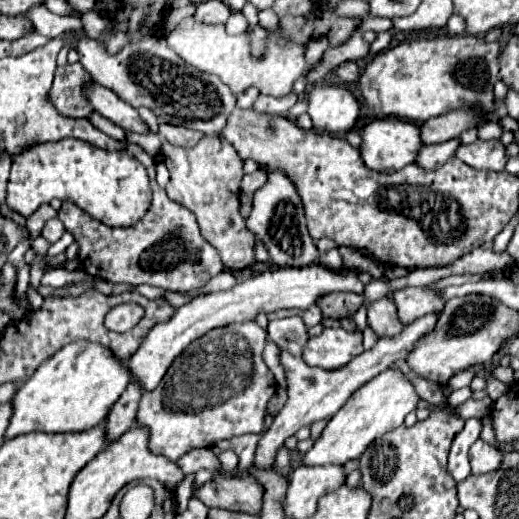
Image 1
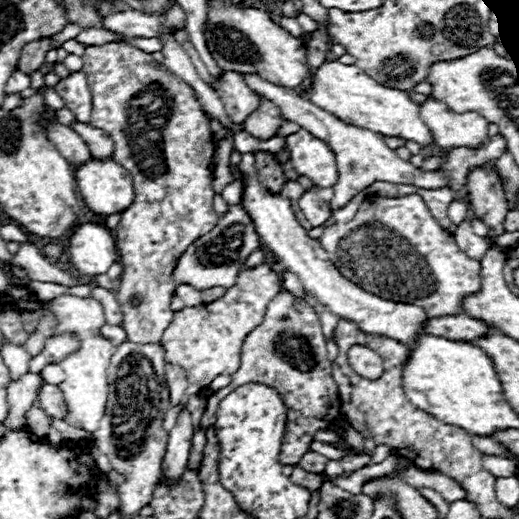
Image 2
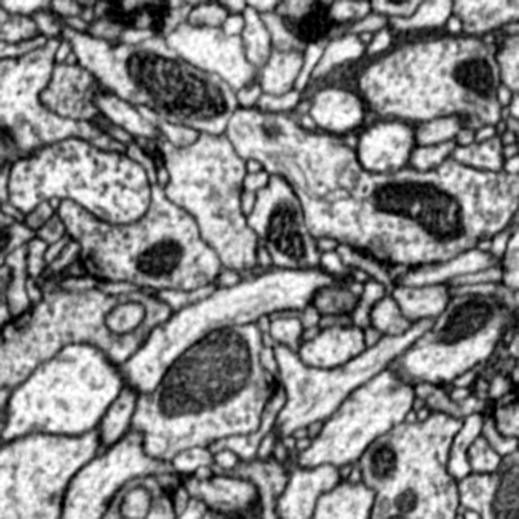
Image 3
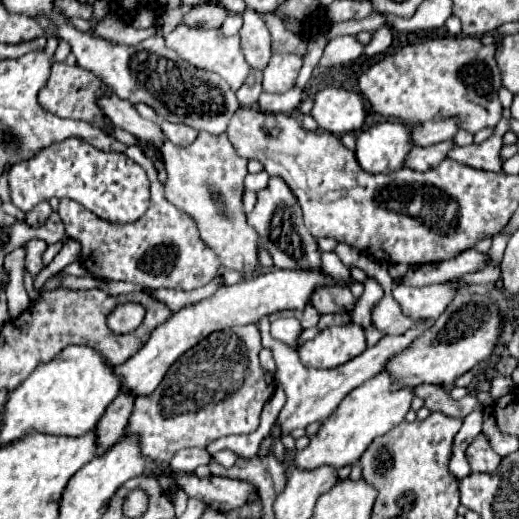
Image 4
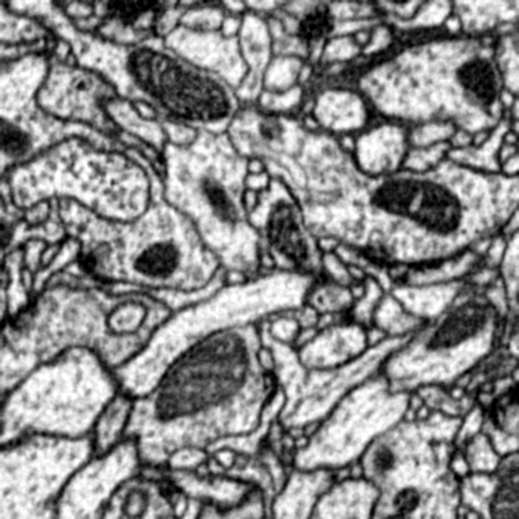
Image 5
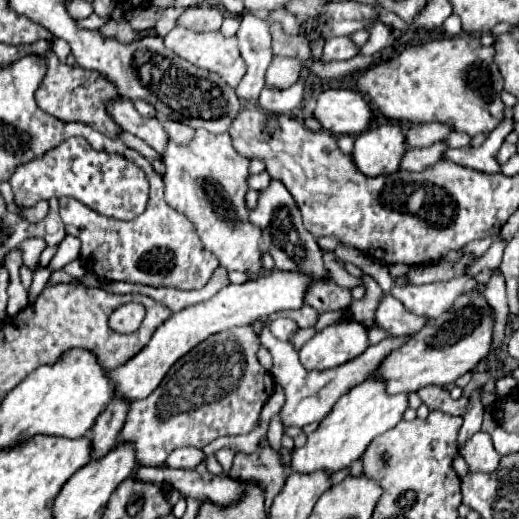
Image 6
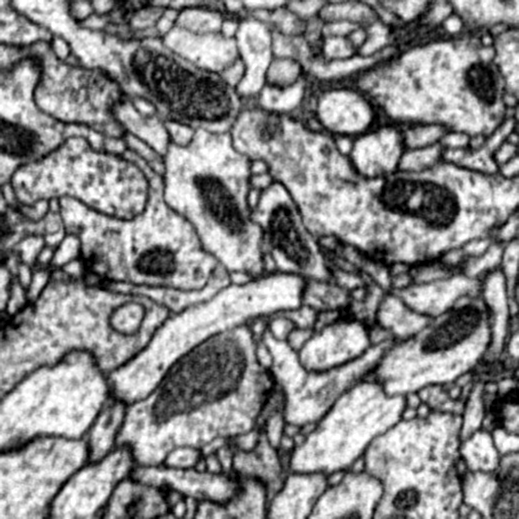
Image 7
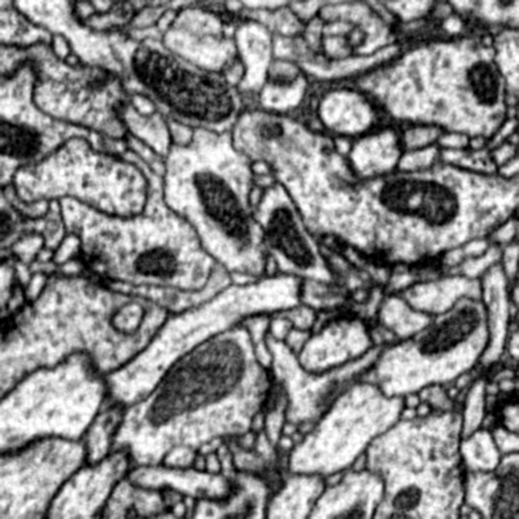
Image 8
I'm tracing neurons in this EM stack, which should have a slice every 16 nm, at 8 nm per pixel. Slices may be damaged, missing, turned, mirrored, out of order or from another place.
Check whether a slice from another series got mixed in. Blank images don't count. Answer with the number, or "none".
none

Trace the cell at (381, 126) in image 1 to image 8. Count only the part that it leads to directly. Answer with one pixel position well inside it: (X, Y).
(375, 155)

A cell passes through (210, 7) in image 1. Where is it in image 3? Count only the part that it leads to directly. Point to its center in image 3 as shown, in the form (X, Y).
(211, 14)

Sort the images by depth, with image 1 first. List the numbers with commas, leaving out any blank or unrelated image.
1, 2, 3, 4, 5, 6, 7, 8

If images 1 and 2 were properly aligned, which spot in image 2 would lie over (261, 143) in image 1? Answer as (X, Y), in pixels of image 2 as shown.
(152, 304)

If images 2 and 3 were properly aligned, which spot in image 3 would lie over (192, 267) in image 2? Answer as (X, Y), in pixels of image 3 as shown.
(279, 194)

